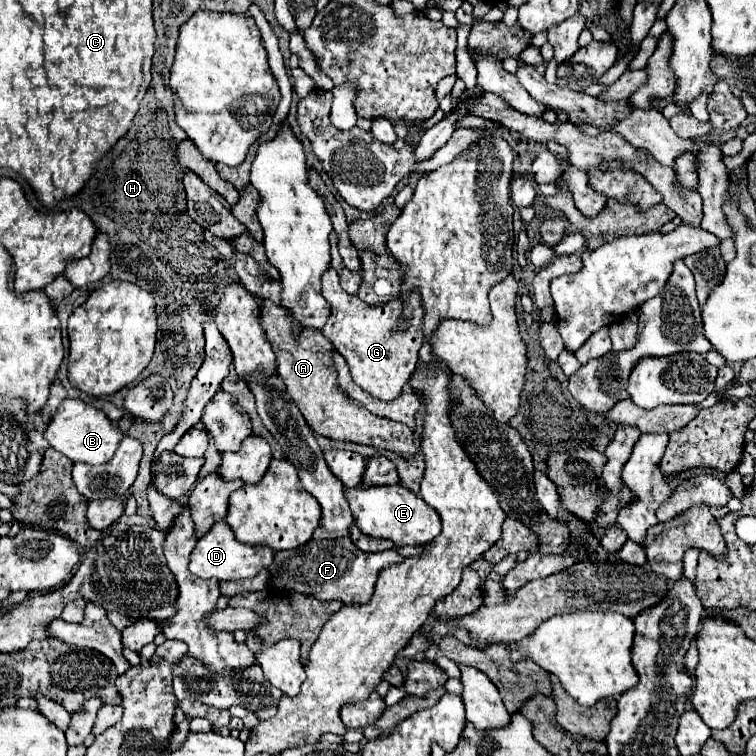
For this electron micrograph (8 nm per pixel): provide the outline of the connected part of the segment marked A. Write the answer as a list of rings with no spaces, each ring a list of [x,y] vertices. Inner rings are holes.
[[[262,299],[260,307],[260,325],[266,331],[268,341],[272,343],[272,349],[276,353],[278,363],[278,375],[284,379],[286,391],[290,399],[300,407],[300,413],[304,415],[310,429],[318,435],[340,439],[340,441],[356,441],[366,445],[376,445],[380,449],[396,451],[404,457],[414,455],[414,435],[410,427],[404,427],[404,423],[396,423],[392,419],[384,419],[378,415],[372,415],[364,405],[352,401],[336,381],[336,369],[330,357],[330,351],[334,349],[332,343],[316,329],[304,329],[294,331],[294,319],[284,311],[282,305],[274,305],[270,299]]]

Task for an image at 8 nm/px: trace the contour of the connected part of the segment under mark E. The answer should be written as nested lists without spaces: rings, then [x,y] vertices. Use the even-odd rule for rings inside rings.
[[[400,483],[388,487],[352,487],[348,489],[348,503],[356,515],[356,525],[366,535],[392,539],[394,545],[426,545],[440,533],[438,513]]]

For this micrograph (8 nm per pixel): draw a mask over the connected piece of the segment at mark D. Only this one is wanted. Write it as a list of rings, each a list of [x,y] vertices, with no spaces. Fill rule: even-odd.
[[[226,521],[216,523],[204,537],[198,539],[192,555],[190,555],[190,573],[194,573],[196,577],[202,579],[218,579],[218,581],[228,581],[228,579],[248,579],[258,575],[264,567],[268,567],[272,563],[274,551],[268,547],[250,547],[250,545],[242,545],[234,539],[232,529],[228,527]]]

